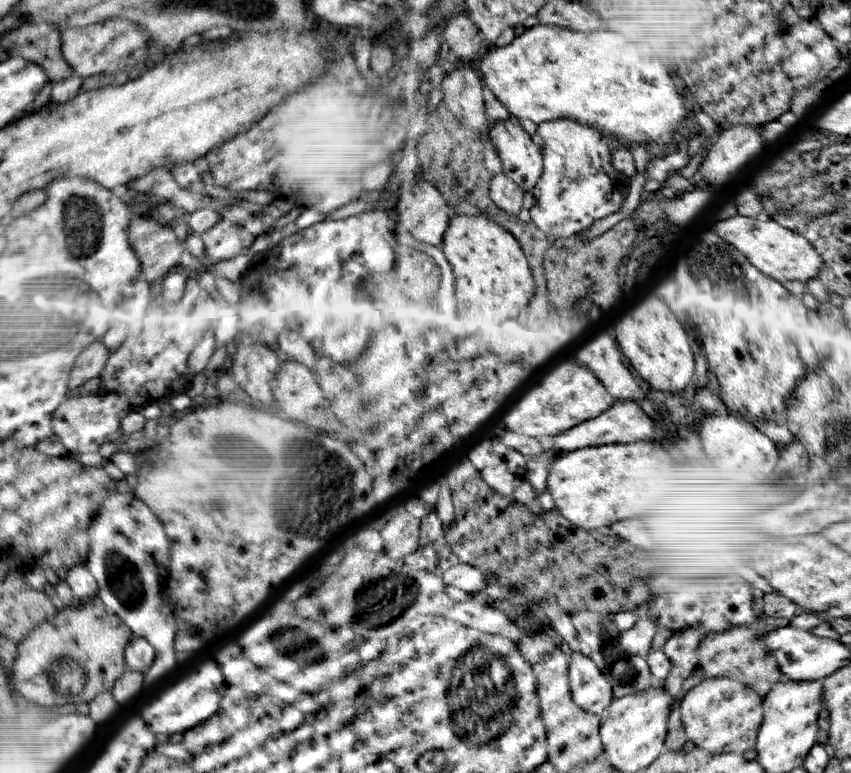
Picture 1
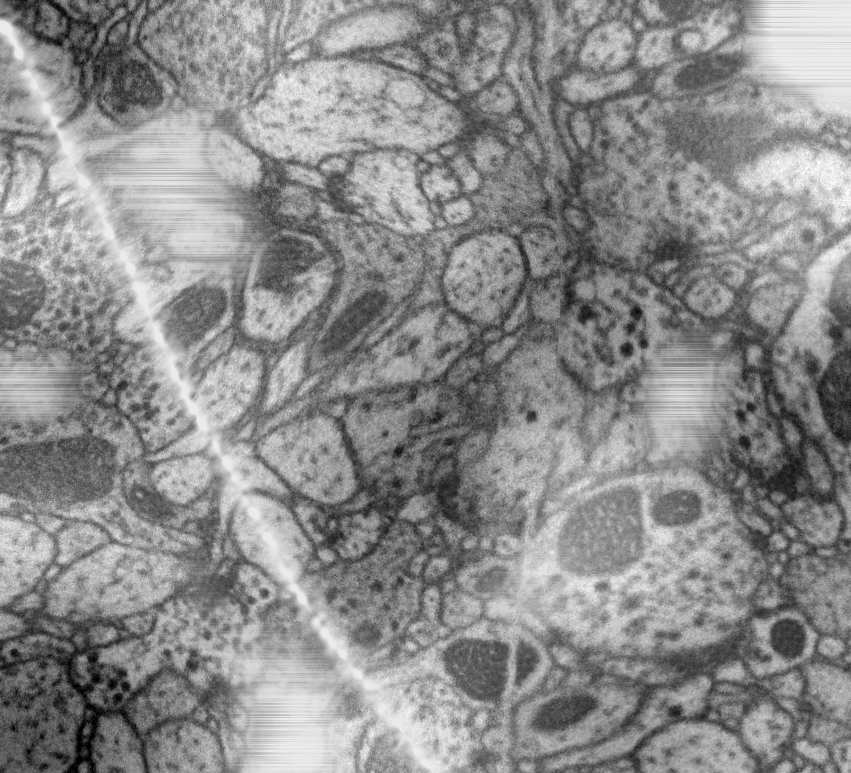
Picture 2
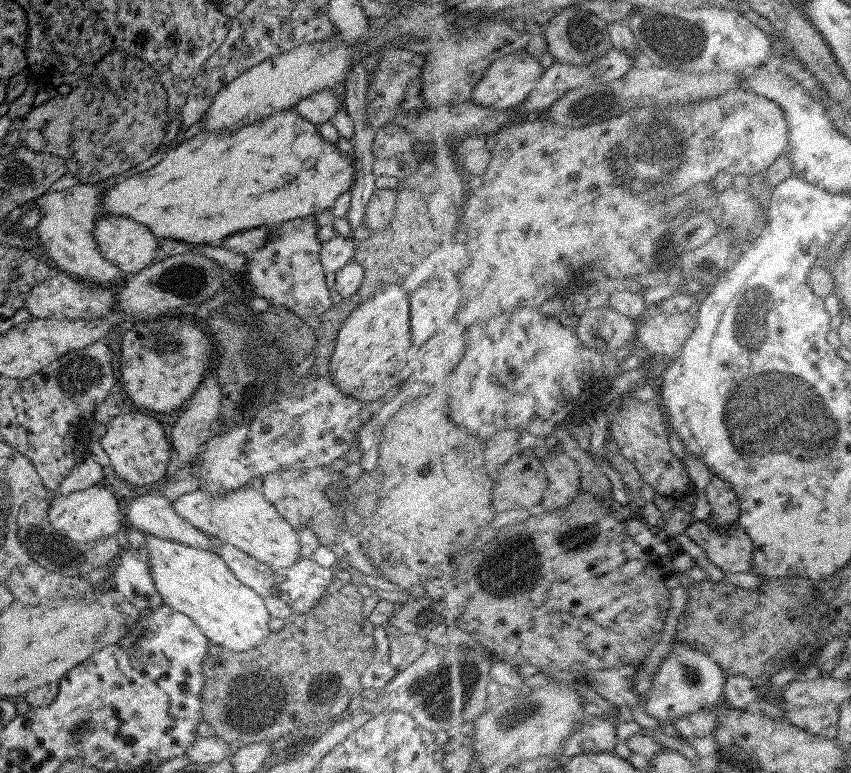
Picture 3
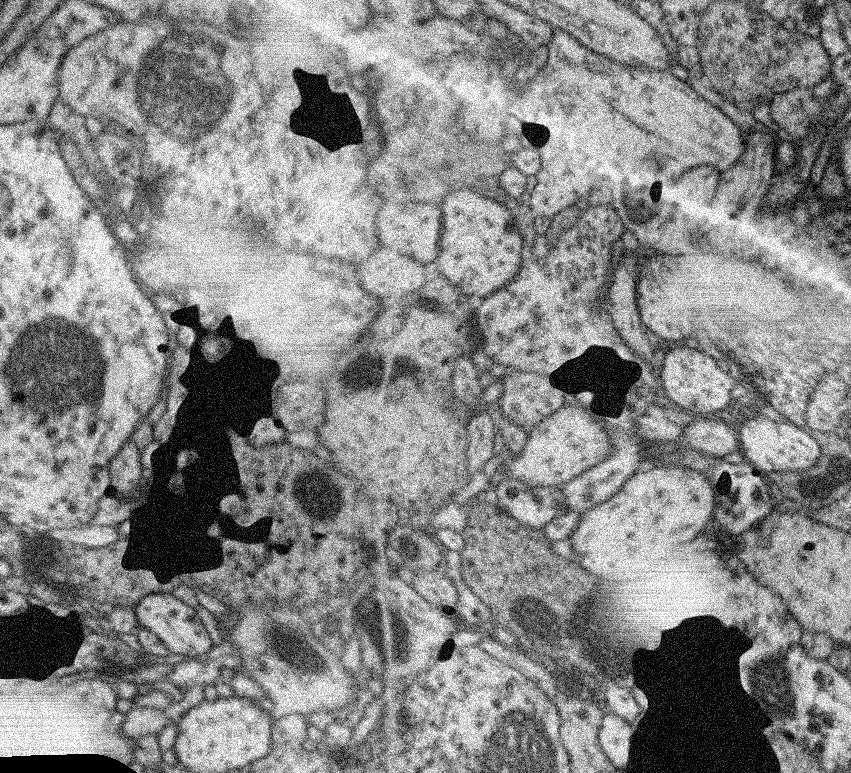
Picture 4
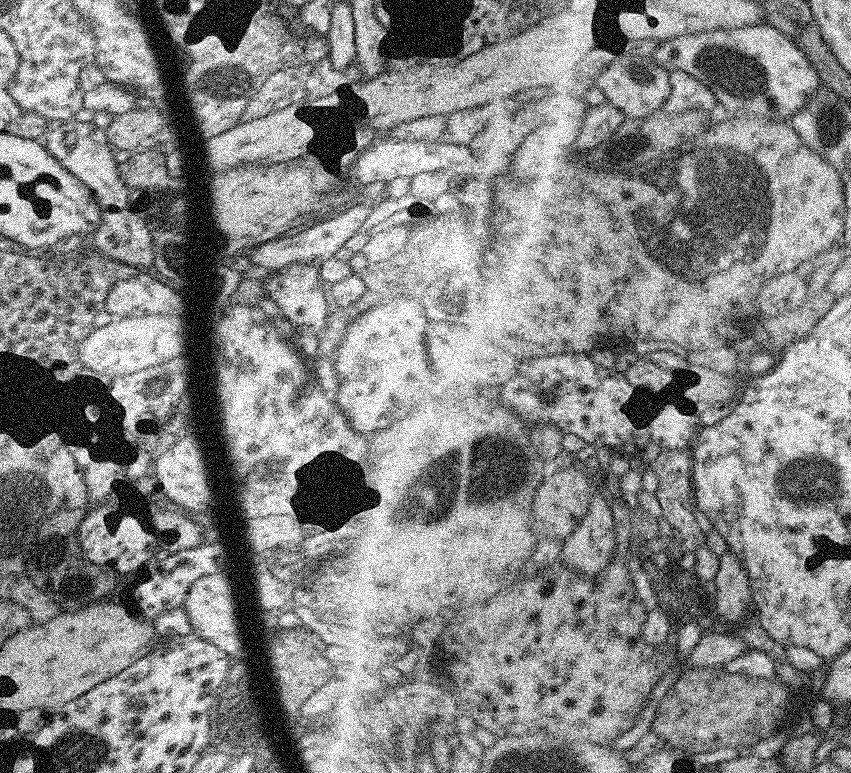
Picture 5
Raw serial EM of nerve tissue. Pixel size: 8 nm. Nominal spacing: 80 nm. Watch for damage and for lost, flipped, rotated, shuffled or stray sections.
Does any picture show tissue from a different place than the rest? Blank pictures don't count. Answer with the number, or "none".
none

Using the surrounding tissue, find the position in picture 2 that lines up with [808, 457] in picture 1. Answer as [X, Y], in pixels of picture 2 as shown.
[122, 471]

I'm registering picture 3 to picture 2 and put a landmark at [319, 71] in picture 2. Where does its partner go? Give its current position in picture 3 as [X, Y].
[225, 137]

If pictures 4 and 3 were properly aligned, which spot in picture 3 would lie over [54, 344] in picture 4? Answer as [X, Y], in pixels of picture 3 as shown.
[774, 400]

